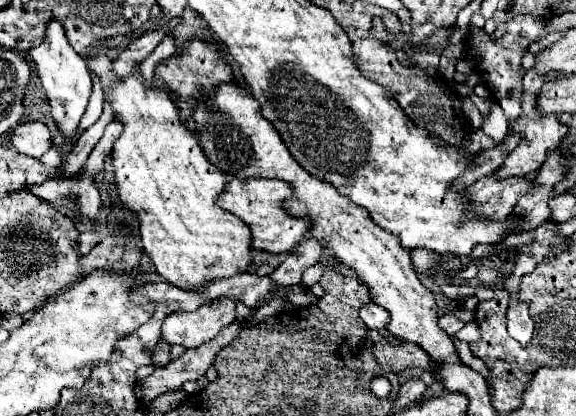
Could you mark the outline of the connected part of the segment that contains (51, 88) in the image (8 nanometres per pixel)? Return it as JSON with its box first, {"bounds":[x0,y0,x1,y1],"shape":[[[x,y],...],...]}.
{"bounds":[29,18,91,140],"shape":[[[55,18],[51,22],[47,22],[43,42],[37,48],[31,48],[29,56],[35,64],[35,70],[41,78],[45,92],[47,92],[47,98],[49,98],[49,104],[51,104],[51,116],[55,118],[55,122],[57,122],[59,130],[65,134],[65,138],[73,140],[75,130],[79,126],[79,120],[81,120],[81,116],[87,108],[89,94],[91,94],[91,76],[89,76],[85,60],[67,42],[63,24],[55,22]]]}

